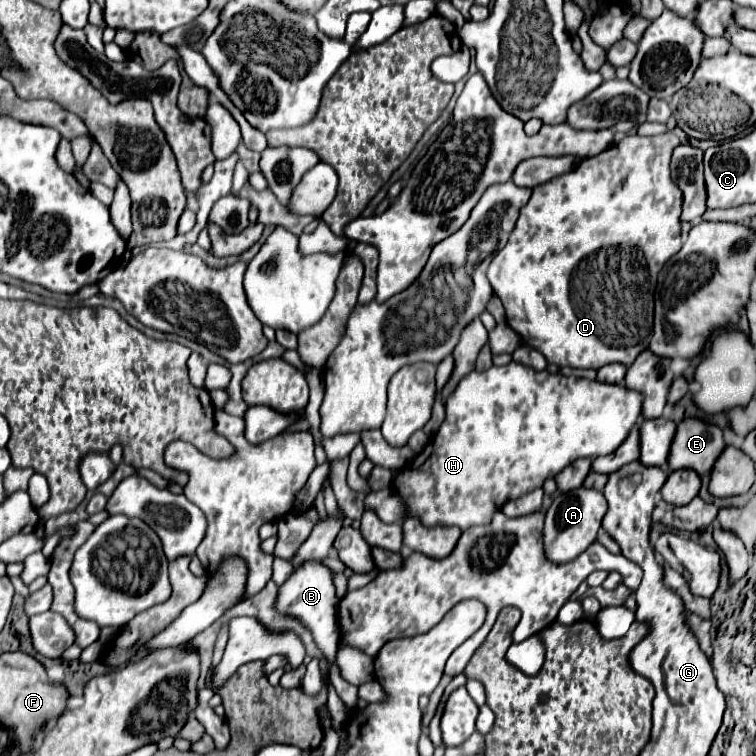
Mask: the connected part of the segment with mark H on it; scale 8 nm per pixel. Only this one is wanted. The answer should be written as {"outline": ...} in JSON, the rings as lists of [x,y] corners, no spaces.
{"outline":[[[511,361],[509,365],[503,365],[503,367],[491,367],[485,373],[473,371],[473,373],[469,373],[469,377],[465,377],[465,381],[461,381],[461,385],[457,385],[457,393],[453,393],[453,397],[449,397],[449,401],[445,405],[447,417],[445,417],[443,425],[439,427],[439,431],[435,433],[435,437],[425,445],[425,455],[421,451],[409,463],[409,467],[405,467],[403,471],[399,471],[395,475],[395,487],[397,487],[399,495],[405,499],[405,503],[413,507],[413,509],[409,509],[409,515],[421,517],[423,525],[429,525],[429,527],[433,527],[433,525],[457,525],[463,531],[469,529],[471,525],[485,525],[485,523],[489,523],[489,517],[493,517],[493,513],[503,507],[505,501],[517,499],[519,495],[541,487],[547,477],[555,477],[571,461],[575,461],[579,457],[595,459],[599,455],[611,455],[627,439],[629,431],[639,423],[641,409],[643,409],[643,395],[639,391],[625,389],[625,385],[609,385],[609,383],[589,381],[585,377],[565,377],[561,373],[551,375],[549,371],[535,371],[535,369],[521,365],[521,363],[515,363],[515,361]]]}

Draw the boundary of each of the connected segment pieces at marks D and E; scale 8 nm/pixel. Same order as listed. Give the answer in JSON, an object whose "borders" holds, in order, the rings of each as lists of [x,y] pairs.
{"borders":[[[[667,131],[655,137],[639,137],[639,135],[627,135],[621,141],[615,141],[613,147],[605,149],[603,153],[595,157],[587,157],[577,163],[577,167],[569,173],[563,173],[559,177],[553,177],[547,183],[541,183],[533,189],[533,195],[529,203],[521,209],[519,221],[501,253],[491,261],[487,269],[487,277],[495,289],[495,295],[501,299],[507,323],[521,335],[523,343],[541,351],[549,363],[555,363],[559,367],[575,367],[575,369],[599,369],[609,363],[623,363],[631,365],[641,351],[649,347],[651,333],[653,333],[653,315],[655,315],[655,285],[657,275],[661,267],[681,249],[681,225],[679,215],[682,213],[683,193],[671,179],[671,153],[679,145],[679,139],[675,133]]],[[[687,417],[677,425],[673,443],[669,447],[669,469],[693,469],[697,473],[709,473],[717,453],[725,449],[723,431],[697,417]]]]}

